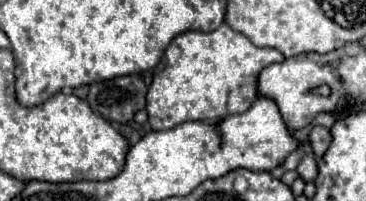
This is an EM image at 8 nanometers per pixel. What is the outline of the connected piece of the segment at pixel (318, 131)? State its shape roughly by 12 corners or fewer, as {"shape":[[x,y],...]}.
{"shape":[[315,126],[309,134],[317,158],[331,144],[329,128]]}

